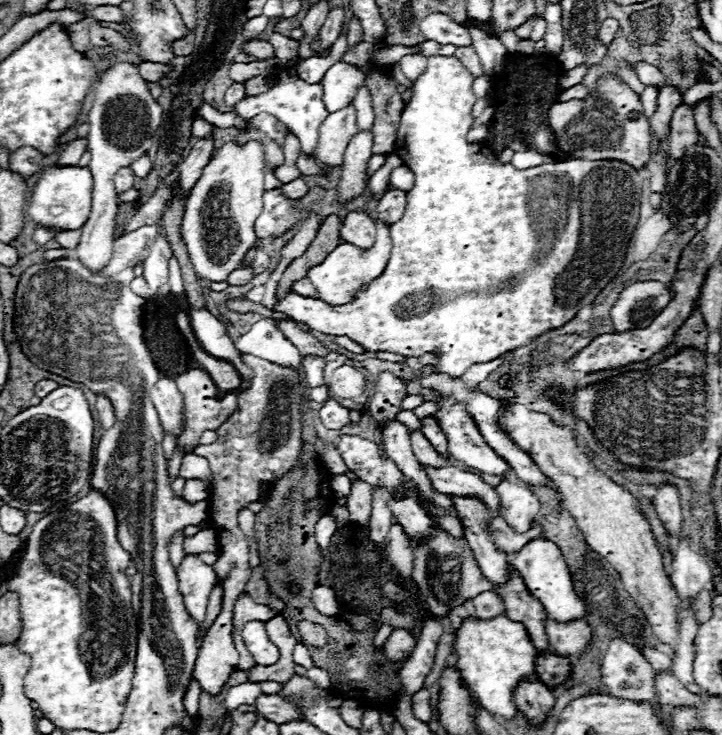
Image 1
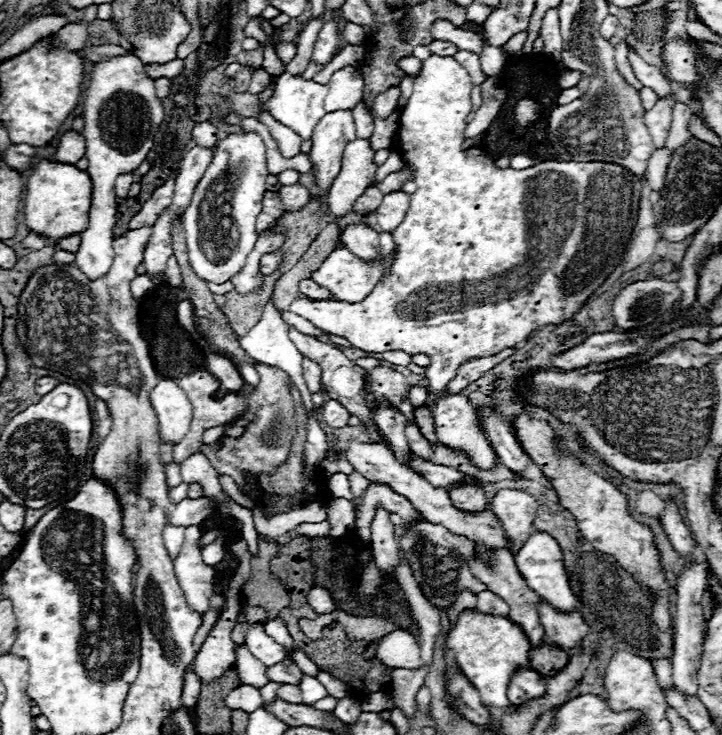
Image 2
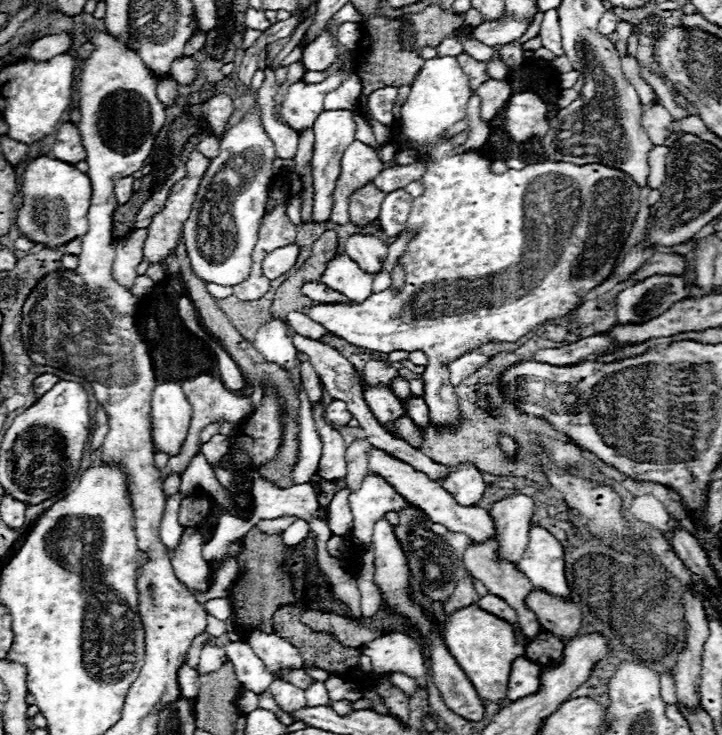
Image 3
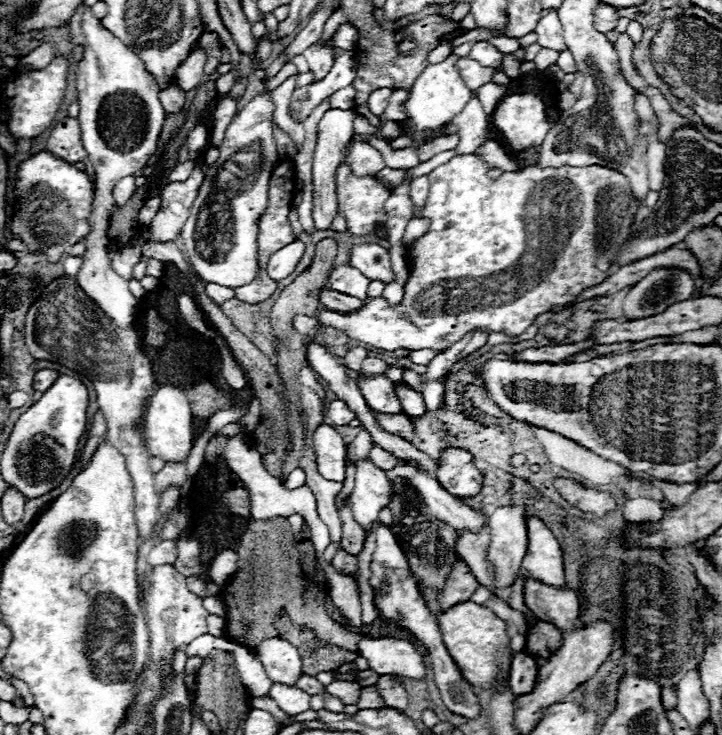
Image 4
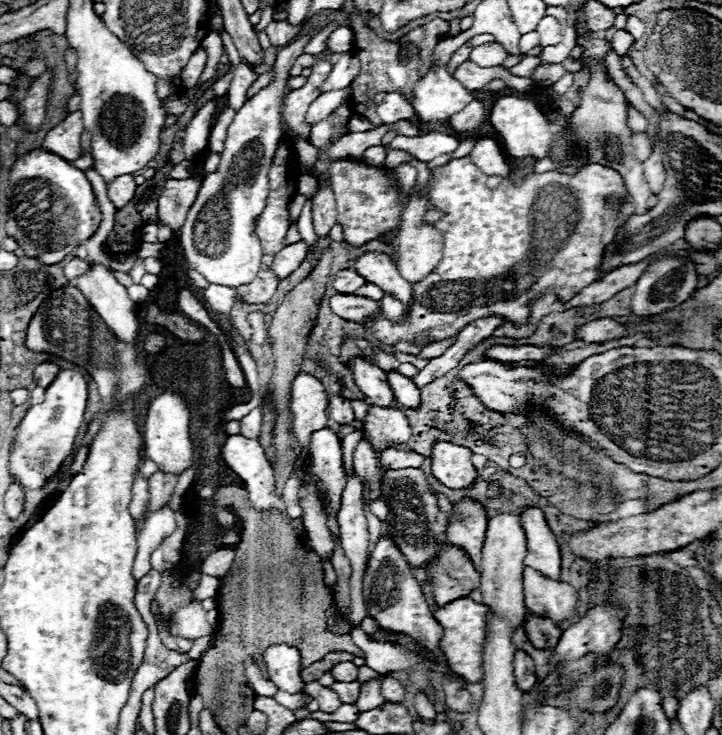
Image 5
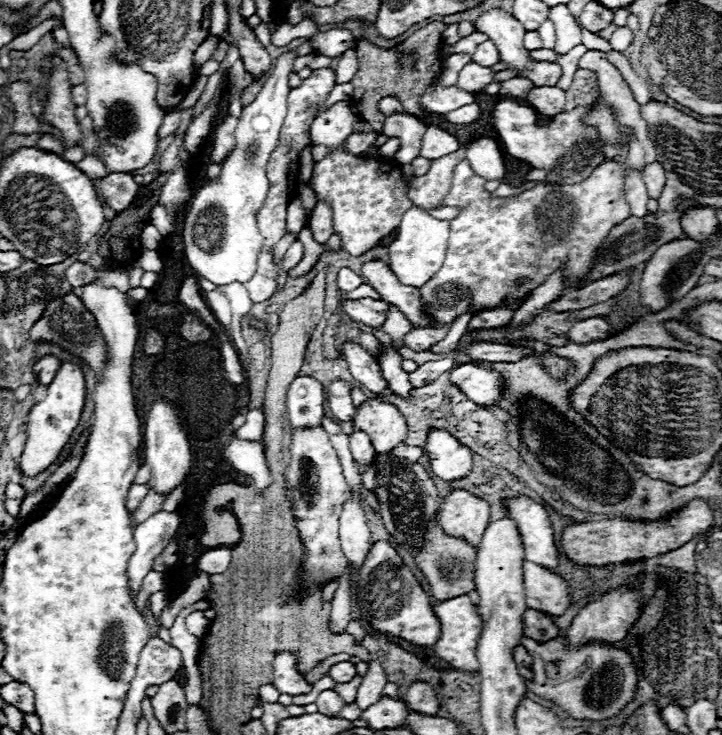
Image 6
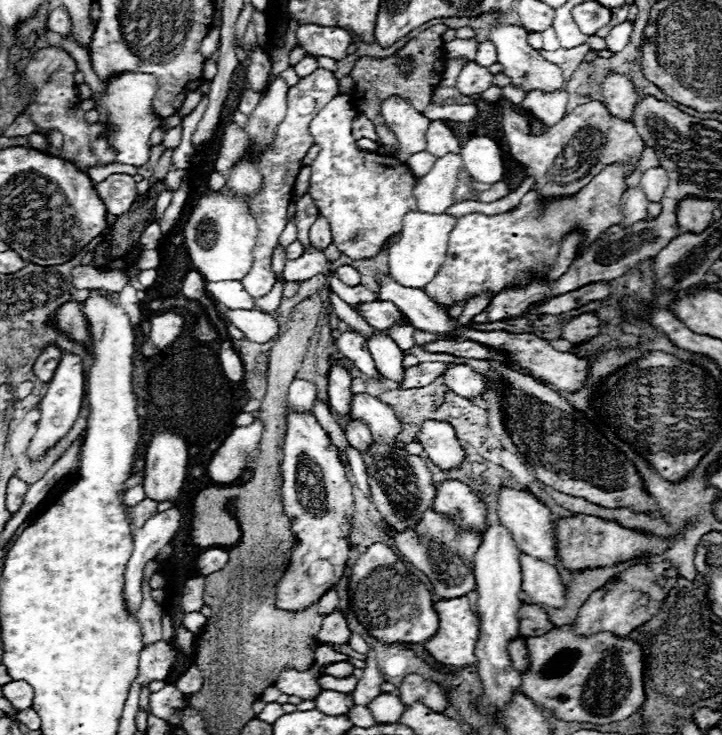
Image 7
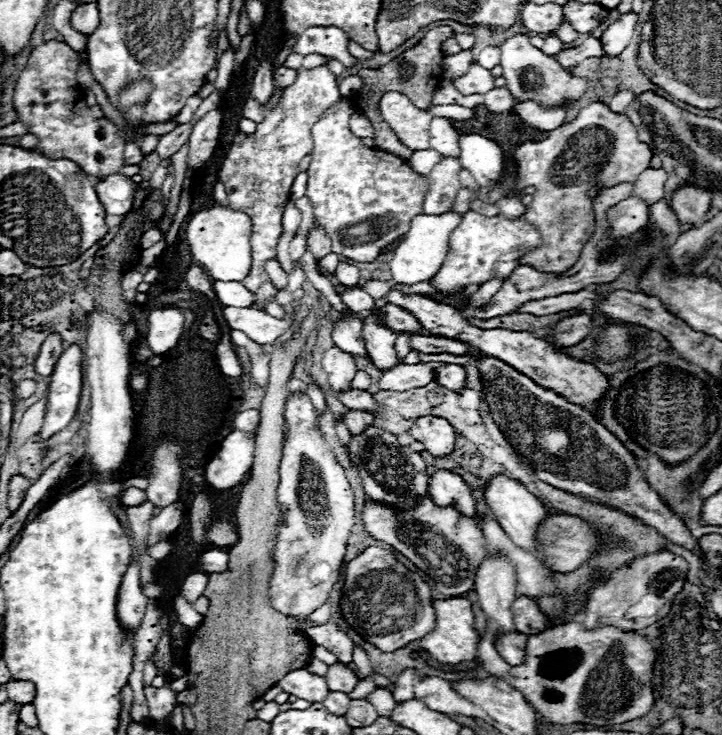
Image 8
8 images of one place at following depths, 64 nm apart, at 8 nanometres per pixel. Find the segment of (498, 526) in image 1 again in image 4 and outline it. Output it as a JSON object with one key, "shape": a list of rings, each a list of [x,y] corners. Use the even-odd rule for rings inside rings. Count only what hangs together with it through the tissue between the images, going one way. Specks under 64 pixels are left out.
{"shape":[[[398,464],[392,470],[386,470],[388,480],[396,480],[396,478],[404,478],[406,486],[414,492],[418,492],[426,504],[426,508],[432,512],[434,518],[442,520],[444,524],[452,526],[454,530],[470,530],[470,532],[480,532],[482,526],[488,526],[488,516],[484,516],[480,510],[470,508],[466,504],[462,504],[458,498],[454,498],[450,492],[446,492],[440,482],[414,468],[408,464]]]}

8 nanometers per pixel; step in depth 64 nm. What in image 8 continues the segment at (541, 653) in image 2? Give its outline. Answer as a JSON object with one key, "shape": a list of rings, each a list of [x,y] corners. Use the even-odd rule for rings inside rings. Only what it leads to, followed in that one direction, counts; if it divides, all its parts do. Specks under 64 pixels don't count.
{"shape":[[[518,596],[512,604],[516,630],[526,636],[536,636],[550,624],[548,618],[542,614],[538,604],[534,600],[528,600],[526,596]]]}

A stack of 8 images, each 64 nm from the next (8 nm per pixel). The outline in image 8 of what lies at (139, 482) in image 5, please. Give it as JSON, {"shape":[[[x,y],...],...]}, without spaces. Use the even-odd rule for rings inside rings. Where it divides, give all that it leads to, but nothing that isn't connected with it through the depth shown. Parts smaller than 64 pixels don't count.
{"shape":[[[128,488],[124,494],[122,494],[122,504],[124,506],[136,506],[136,504],[142,504],[146,500],[146,494],[144,490],[140,488]]]}

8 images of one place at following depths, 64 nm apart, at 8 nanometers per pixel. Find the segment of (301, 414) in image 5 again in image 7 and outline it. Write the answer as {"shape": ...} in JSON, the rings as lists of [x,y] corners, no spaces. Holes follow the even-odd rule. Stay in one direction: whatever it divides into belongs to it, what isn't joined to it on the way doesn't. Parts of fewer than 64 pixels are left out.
{"shape":[[[300,378],[292,380],[288,392],[288,404],[292,412],[312,412],[316,398],[318,398],[318,388],[312,382]]]}

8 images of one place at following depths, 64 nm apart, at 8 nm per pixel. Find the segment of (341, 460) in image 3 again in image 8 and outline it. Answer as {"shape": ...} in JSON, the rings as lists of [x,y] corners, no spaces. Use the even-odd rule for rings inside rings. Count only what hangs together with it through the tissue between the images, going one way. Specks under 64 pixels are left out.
{"shape":[[[290,394],[286,402],[288,440],[280,462],[276,500],[282,504],[284,524],[274,548],[274,574],[270,580],[270,604],[288,616],[310,616],[322,606],[340,578],[348,536],[354,526],[354,492],[332,448],[316,424],[316,410],[308,396]]]}

